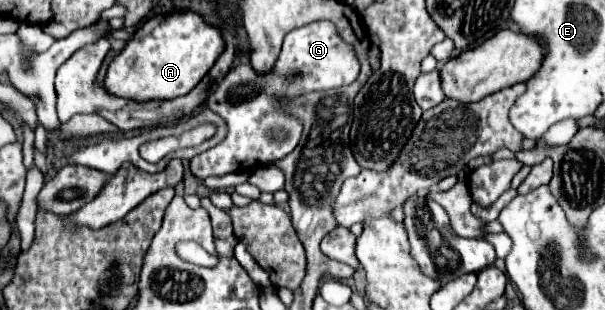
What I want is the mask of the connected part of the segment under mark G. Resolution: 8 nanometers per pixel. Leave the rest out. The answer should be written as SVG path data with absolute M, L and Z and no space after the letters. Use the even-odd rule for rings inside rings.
M318 21L294 29L286 35L282 51L272 67L272 73L260 75L252 69L250 63L240 63L228 71L220 87L206 99L206 105L216 111L228 123L228 135L222 143L208 149L206 153L196 155L190 161L190 169L198 179L226 173L250 173L256 167L278 161L286 157L300 141L302 125L300 119L278 111L282 101L294 101L312 91L328 91L352 83L358 77L360 63L354 55L354 49L340 41L332 23ZM282 127L288 131L286 141L270 141L266 137L268 129Z

